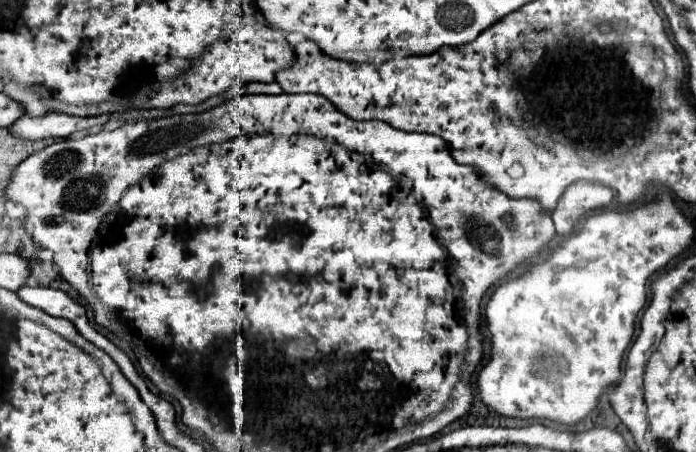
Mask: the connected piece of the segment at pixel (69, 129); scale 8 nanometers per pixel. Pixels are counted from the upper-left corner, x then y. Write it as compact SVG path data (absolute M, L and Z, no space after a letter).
M45 113L41 117L23 115L11 125L11 133L23 139L69 137L71 133L89 129L95 123L103 123L103 117L73 117L67 113Z

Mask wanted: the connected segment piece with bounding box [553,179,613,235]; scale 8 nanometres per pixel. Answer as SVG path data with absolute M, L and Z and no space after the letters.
M575 181L565 189L557 207L553 209L553 223L557 235L569 235L581 215L593 209L607 207L613 199L613 191L607 185L595 181Z

